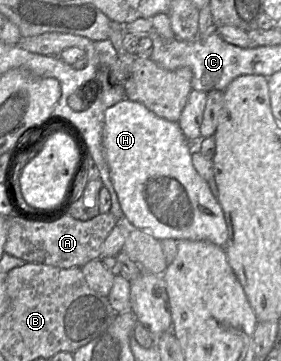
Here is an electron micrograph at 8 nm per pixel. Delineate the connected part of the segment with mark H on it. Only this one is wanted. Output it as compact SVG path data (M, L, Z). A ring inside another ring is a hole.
M127 98L105 111L102 144L110 178L123 211L125 224L140 229L158 240L205 240L225 247L227 224L221 205L209 184L192 164L193 145L184 136L178 122L163 119L143 104Z

